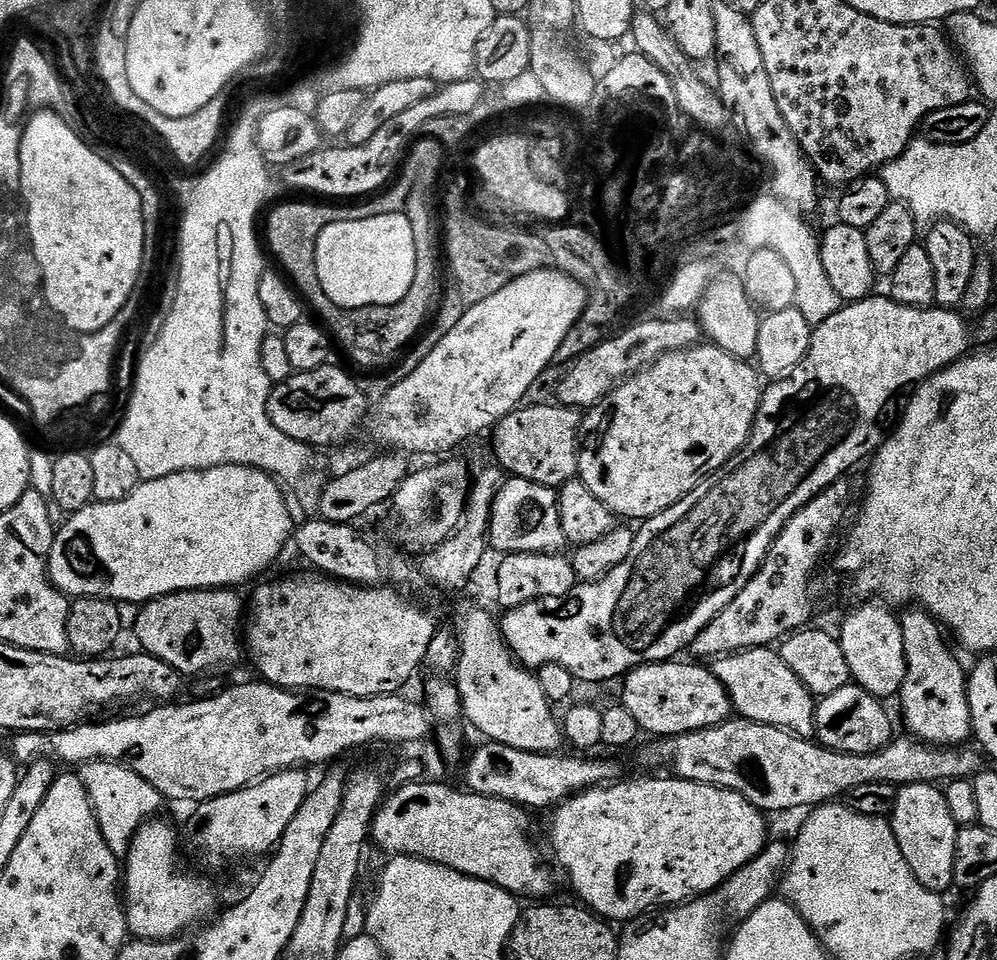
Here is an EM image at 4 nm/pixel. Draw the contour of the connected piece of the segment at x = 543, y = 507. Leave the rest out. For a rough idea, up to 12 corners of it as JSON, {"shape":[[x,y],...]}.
{"shape":[[513,476],[492,503],[500,554],[565,547],[557,489]]}

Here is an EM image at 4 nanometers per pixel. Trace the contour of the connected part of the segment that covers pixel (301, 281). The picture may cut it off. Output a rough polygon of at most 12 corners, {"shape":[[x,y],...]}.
{"shape":[[320,204],[278,205],[267,251],[353,362],[379,369],[442,299],[441,241],[417,238],[402,302],[339,308],[316,273]]}

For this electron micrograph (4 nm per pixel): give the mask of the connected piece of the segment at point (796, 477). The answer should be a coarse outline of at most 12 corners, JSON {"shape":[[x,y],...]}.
{"shape":[[845,303],[748,441],[626,562],[499,625],[529,670],[671,661],[884,407],[964,359],[959,311]]}

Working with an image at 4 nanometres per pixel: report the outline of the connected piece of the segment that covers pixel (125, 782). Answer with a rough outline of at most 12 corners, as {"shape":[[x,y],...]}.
{"shape":[[126,764],[79,767],[118,858],[163,796]]}

